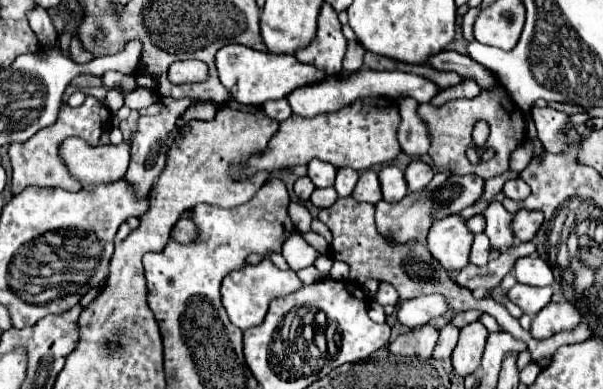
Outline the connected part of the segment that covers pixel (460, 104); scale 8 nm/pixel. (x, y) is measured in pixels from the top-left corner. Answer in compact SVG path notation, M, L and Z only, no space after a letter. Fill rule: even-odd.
M491 89L491 91L481 91L475 99L453 99L453 101L447 101L445 105L441 107L433 107L431 103L421 103L419 105L419 115L423 117L423 121L429 125L429 131L431 131L431 149L429 149L429 155L435 163L435 167L445 173L453 173L453 175L467 175L467 173L473 173L473 175L479 175L481 179L493 179L501 173L507 171L509 167L509 155L511 151L525 139L525 129L523 129L523 113L517 109L517 105L513 105L513 99L505 93L505 89ZM477 121L487 121L489 127L491 127L491 135L485 143L485 147L493 147L495 149L495 159L489 161L489 163L479 163L479 165L471 165L469 159L465 157L465 151L471 147L471 129Z

